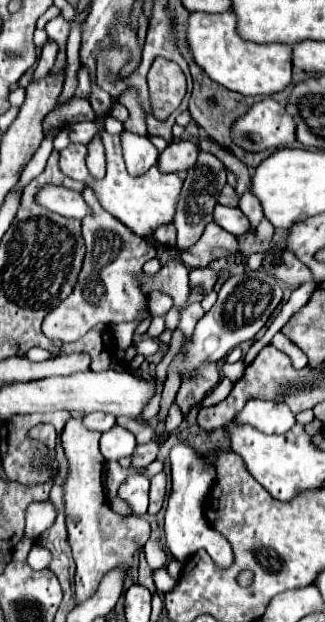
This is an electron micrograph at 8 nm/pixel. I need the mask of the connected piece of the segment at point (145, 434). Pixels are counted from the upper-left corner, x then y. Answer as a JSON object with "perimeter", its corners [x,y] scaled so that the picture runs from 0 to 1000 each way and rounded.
{"perimeter":[[[366,670],[366,674],[360,674],[360,680],[366,680],[366,683],[378,683],[385,690],[397,690],[397,693],[409,693],[409,696],[415,696],[415,703],[422,703],[422,712],[477,709],[477,703],[483,703],[477,690],[471,690],[458,680],[434,677],[434,674],[391,674],[391,670]]]}

